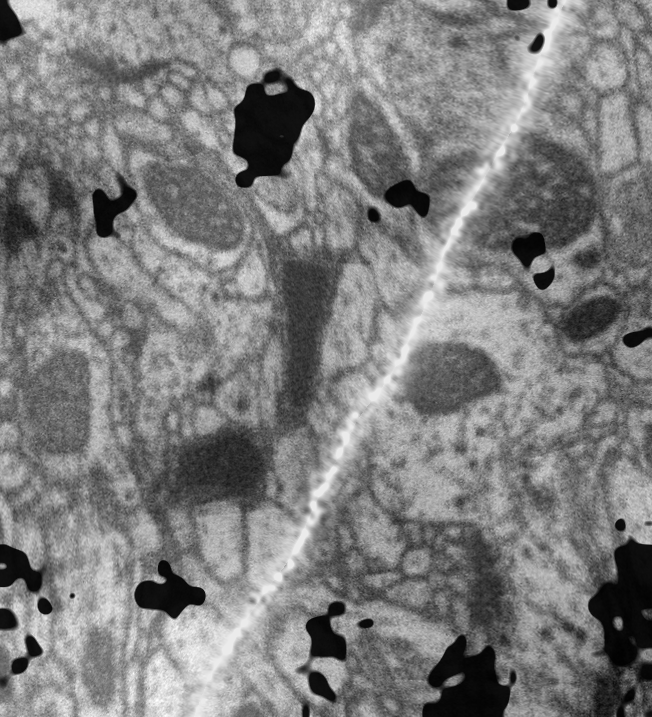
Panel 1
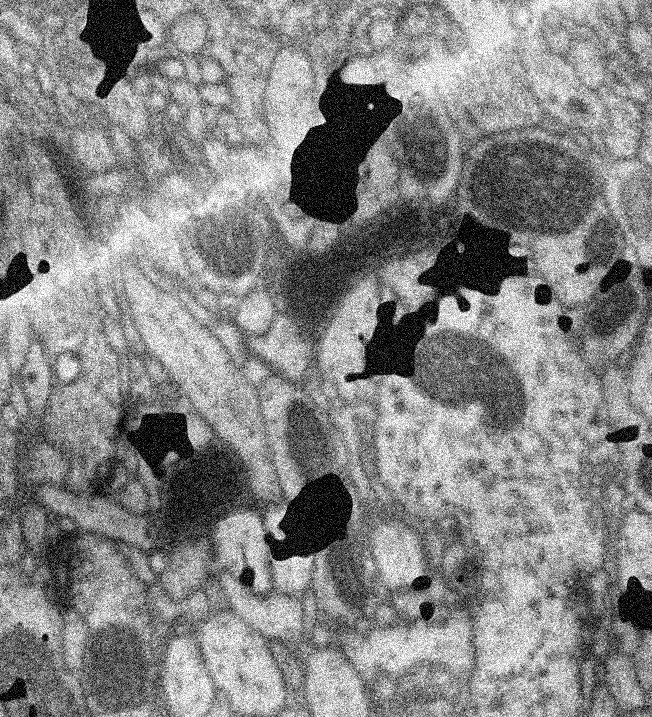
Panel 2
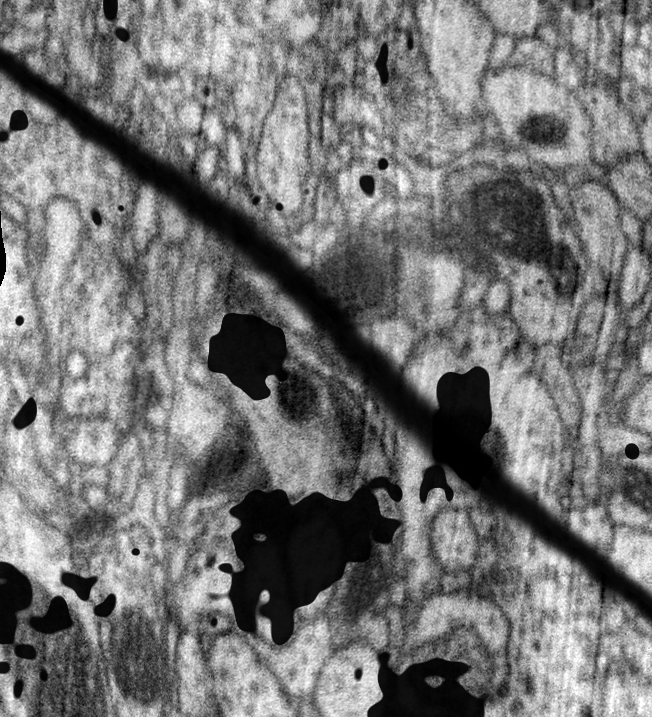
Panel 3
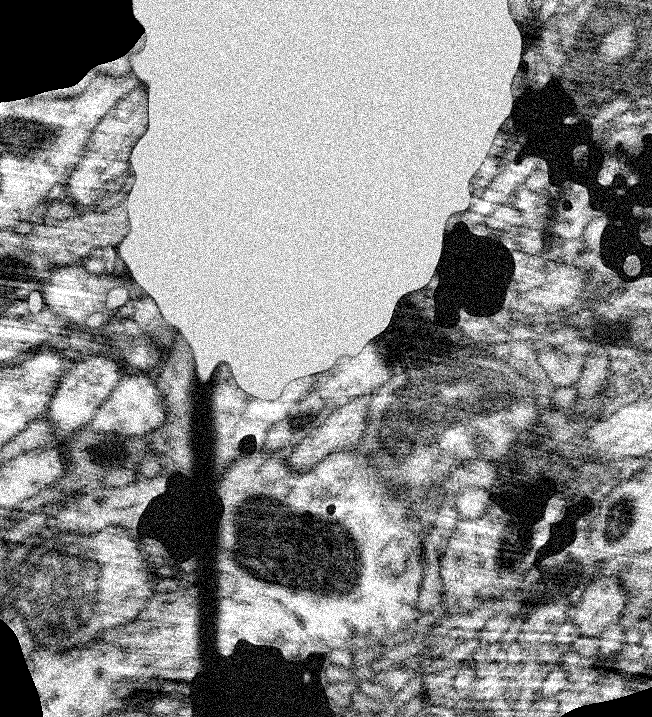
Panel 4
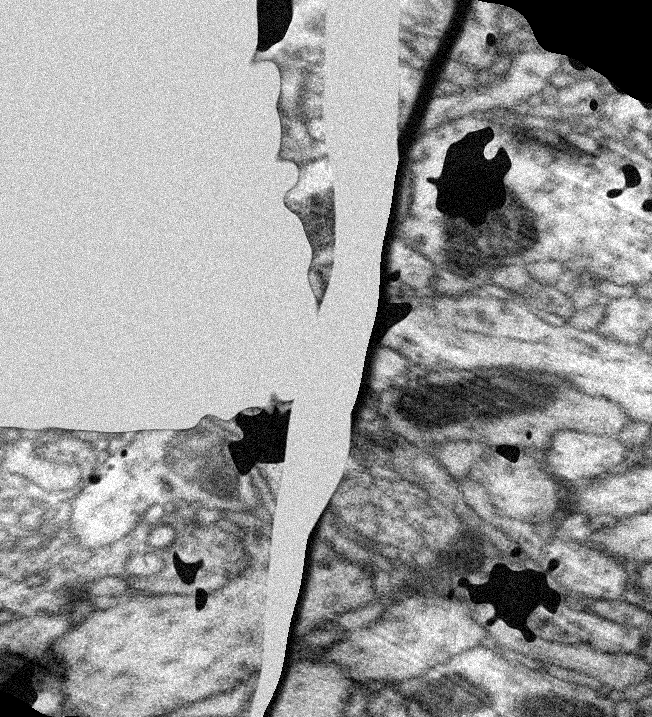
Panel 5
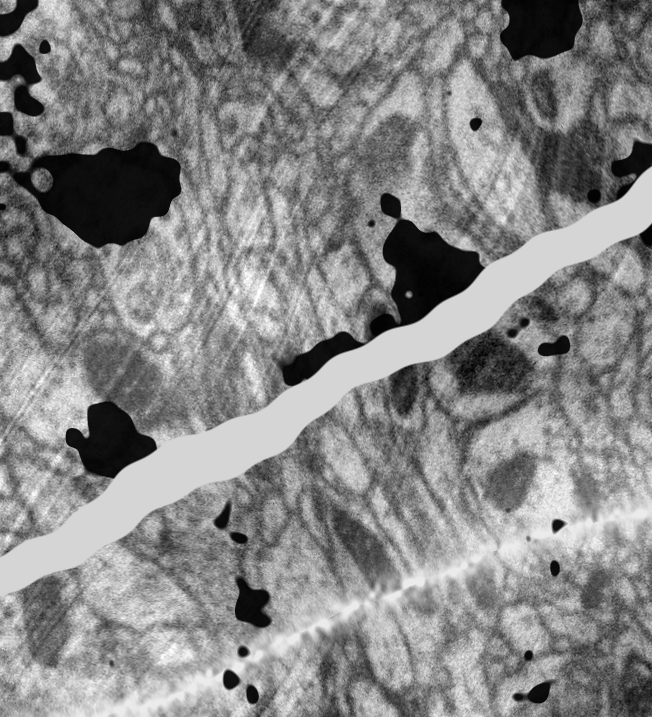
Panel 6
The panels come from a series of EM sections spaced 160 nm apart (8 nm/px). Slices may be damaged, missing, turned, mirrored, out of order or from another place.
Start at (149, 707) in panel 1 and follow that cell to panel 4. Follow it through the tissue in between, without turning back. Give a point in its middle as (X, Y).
(4, 339)

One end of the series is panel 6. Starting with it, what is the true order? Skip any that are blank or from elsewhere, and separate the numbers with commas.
6, 5, 4, 3, 2, 1

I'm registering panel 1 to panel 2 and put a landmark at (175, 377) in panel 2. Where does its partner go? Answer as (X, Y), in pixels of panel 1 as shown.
(180, 359)

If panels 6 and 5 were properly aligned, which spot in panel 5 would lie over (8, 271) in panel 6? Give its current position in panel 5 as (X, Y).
(124, 588)

